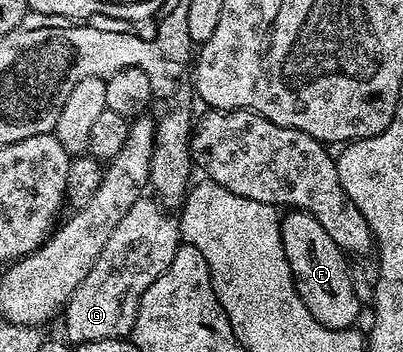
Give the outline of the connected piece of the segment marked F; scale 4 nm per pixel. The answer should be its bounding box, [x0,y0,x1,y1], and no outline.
[279,210,361,330]

